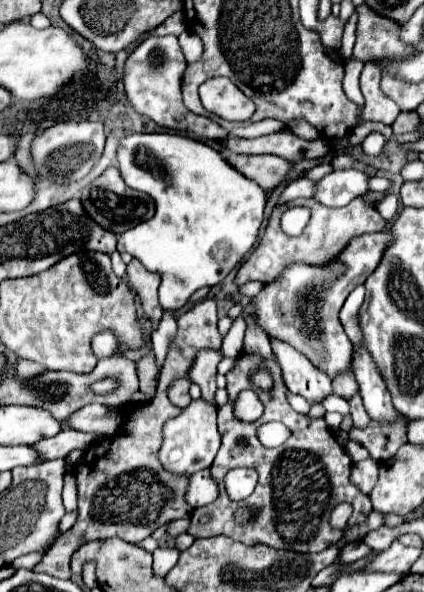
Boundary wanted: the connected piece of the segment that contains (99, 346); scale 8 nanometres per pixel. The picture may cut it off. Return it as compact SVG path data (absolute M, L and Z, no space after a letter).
M100 332L100 336L94 336L92 344L94 344L94 352L98 358L100 356L112 356L118 350L116 340L112 340L110 332Z

